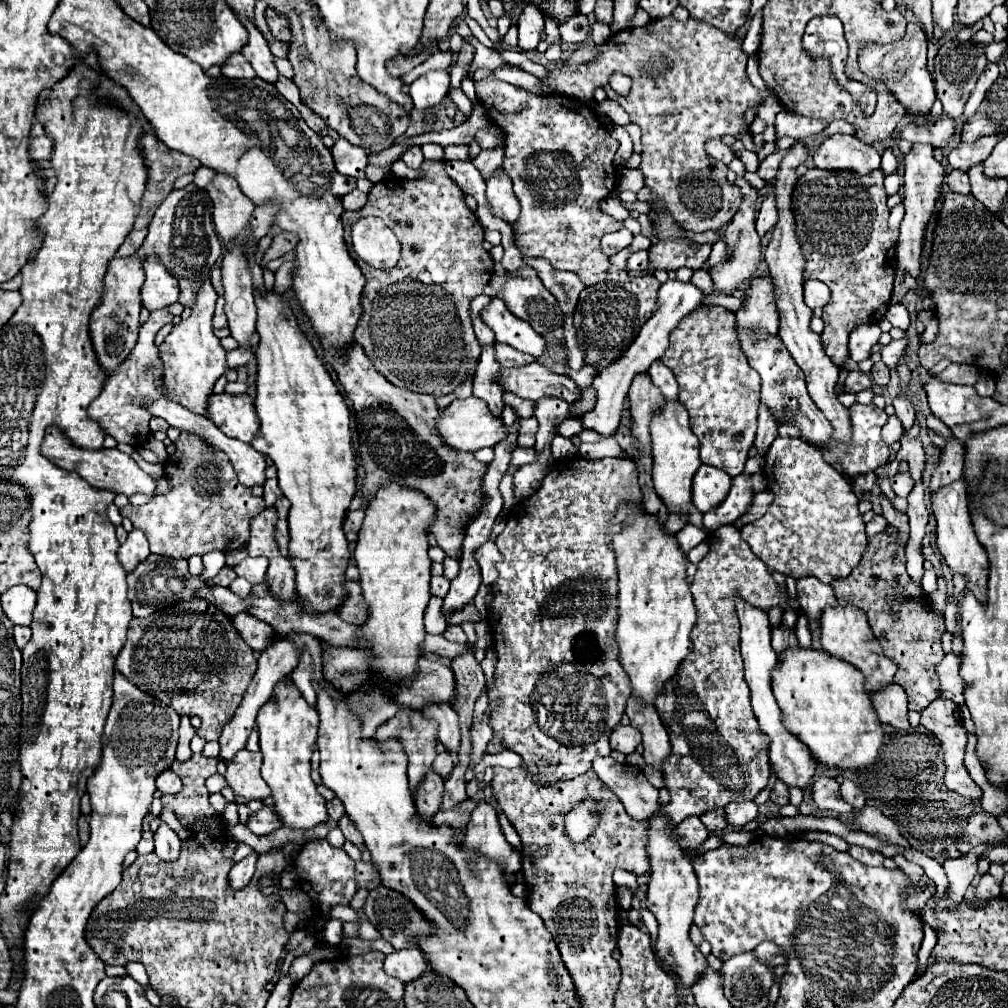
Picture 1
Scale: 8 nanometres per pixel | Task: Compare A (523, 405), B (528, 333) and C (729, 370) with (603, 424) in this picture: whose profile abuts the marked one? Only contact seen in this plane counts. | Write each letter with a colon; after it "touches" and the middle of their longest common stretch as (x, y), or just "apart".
A: apart
B: apart
C: touches (674, 328)

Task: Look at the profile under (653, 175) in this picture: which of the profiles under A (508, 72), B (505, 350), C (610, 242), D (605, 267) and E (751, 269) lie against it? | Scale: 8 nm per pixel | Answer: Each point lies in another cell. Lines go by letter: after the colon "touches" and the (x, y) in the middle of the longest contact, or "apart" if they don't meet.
A: touches (544, 85)
B: apart
C: apart
D: touches (577, 101)
E: touches (737, 209)

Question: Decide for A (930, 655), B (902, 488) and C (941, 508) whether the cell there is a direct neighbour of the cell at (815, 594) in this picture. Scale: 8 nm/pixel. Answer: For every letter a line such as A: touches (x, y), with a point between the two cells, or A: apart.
A: touches (834, 593)
B: apart
C: apart

